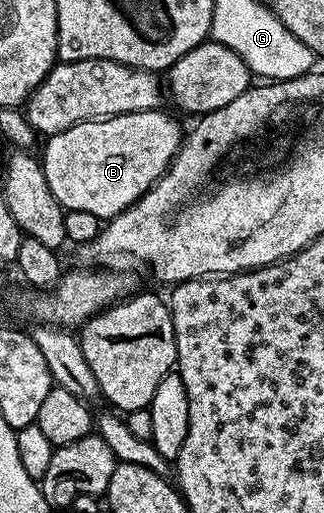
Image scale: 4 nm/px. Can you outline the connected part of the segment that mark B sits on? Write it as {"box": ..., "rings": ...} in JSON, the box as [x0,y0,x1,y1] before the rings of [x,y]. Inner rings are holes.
{"box":[40,110,184,222],"rings":[[[166,110],[133,112],[80,122],[49,137],[40,161],[52,194],[66,212],[88,210],[105,222],[131,208],[170,169],[183,139],[184,128]]]}

